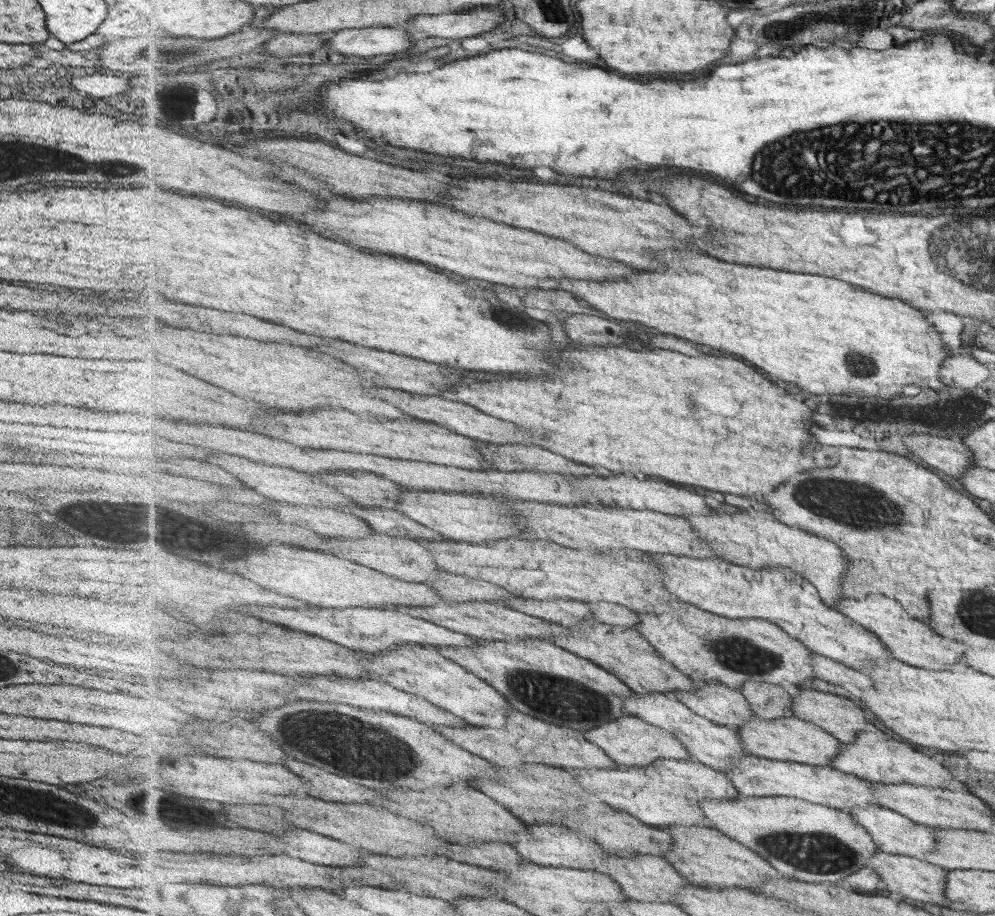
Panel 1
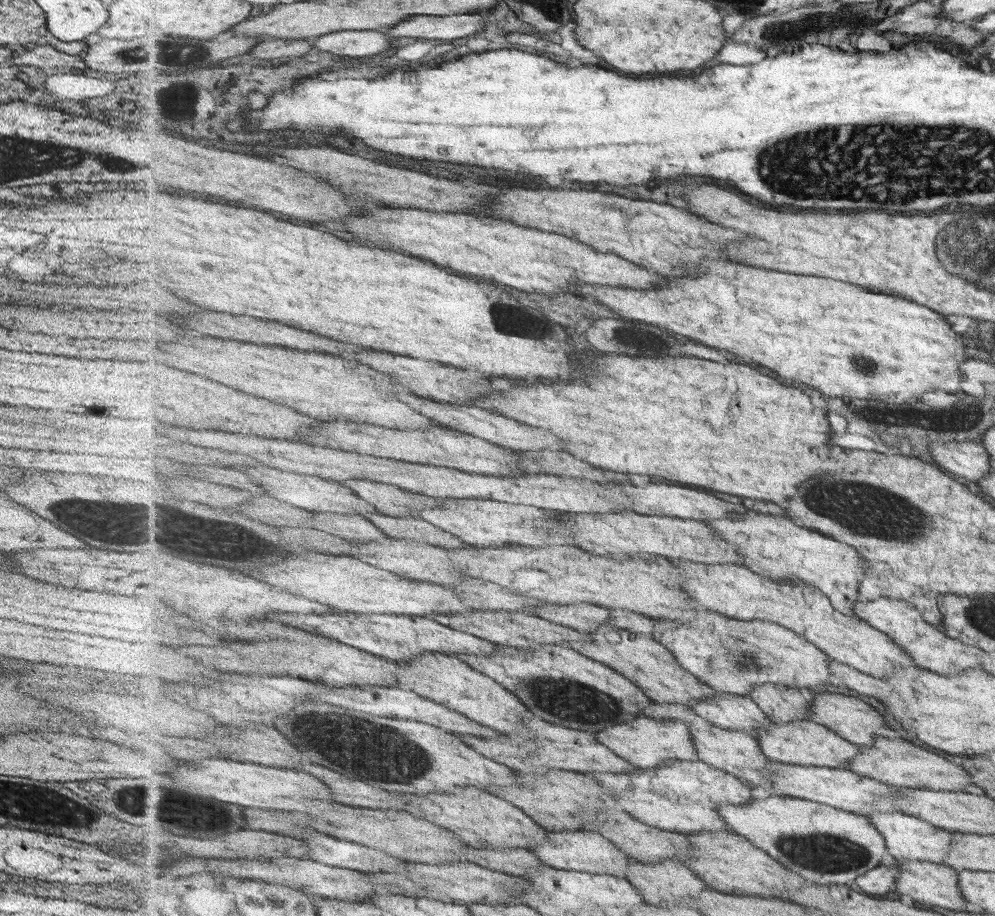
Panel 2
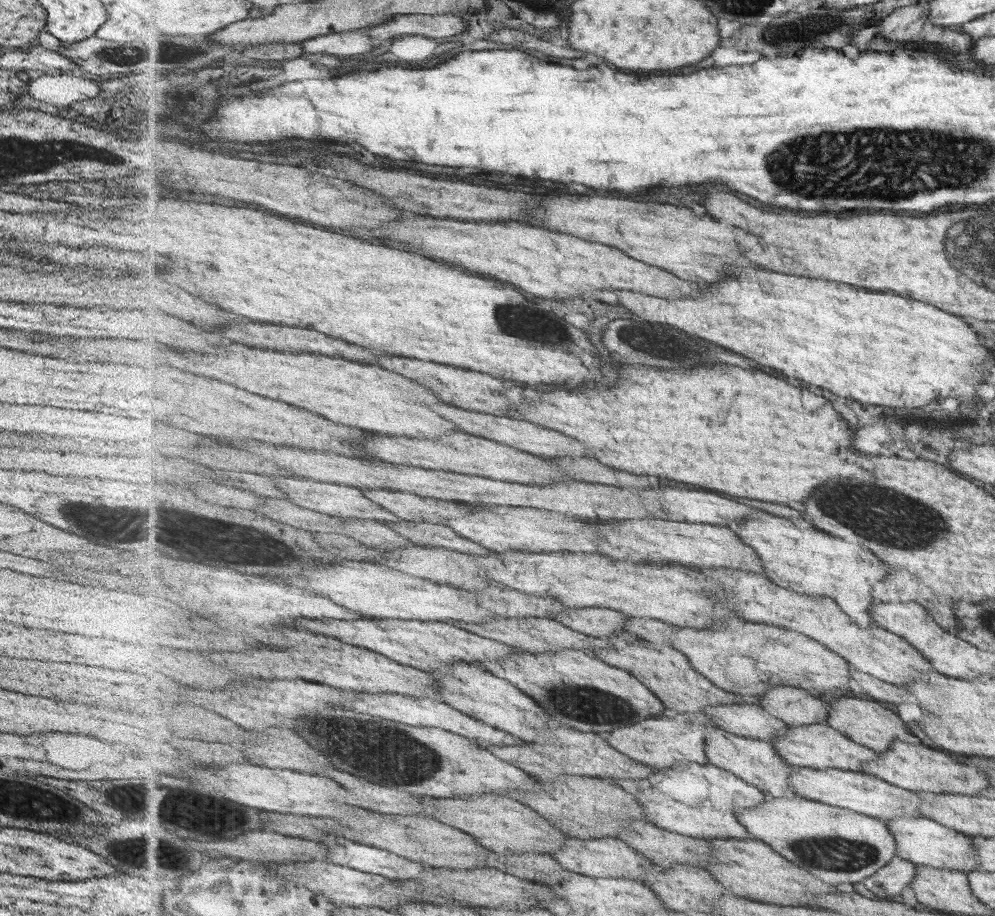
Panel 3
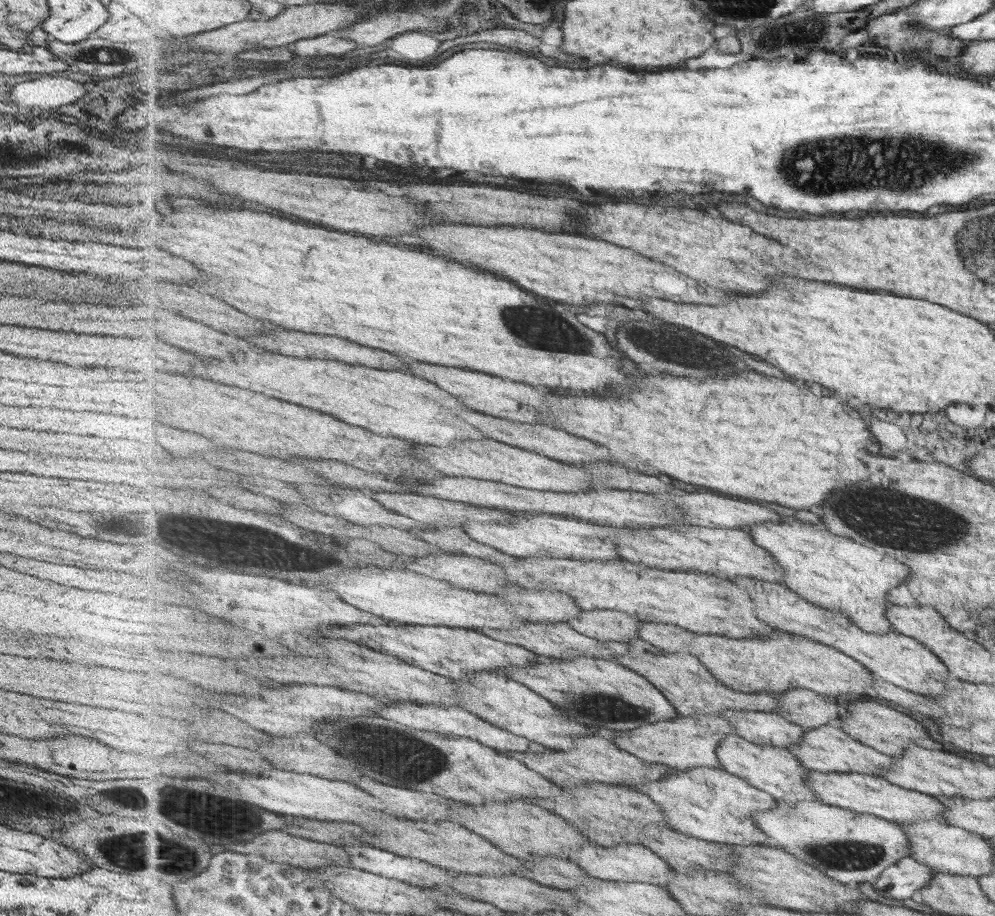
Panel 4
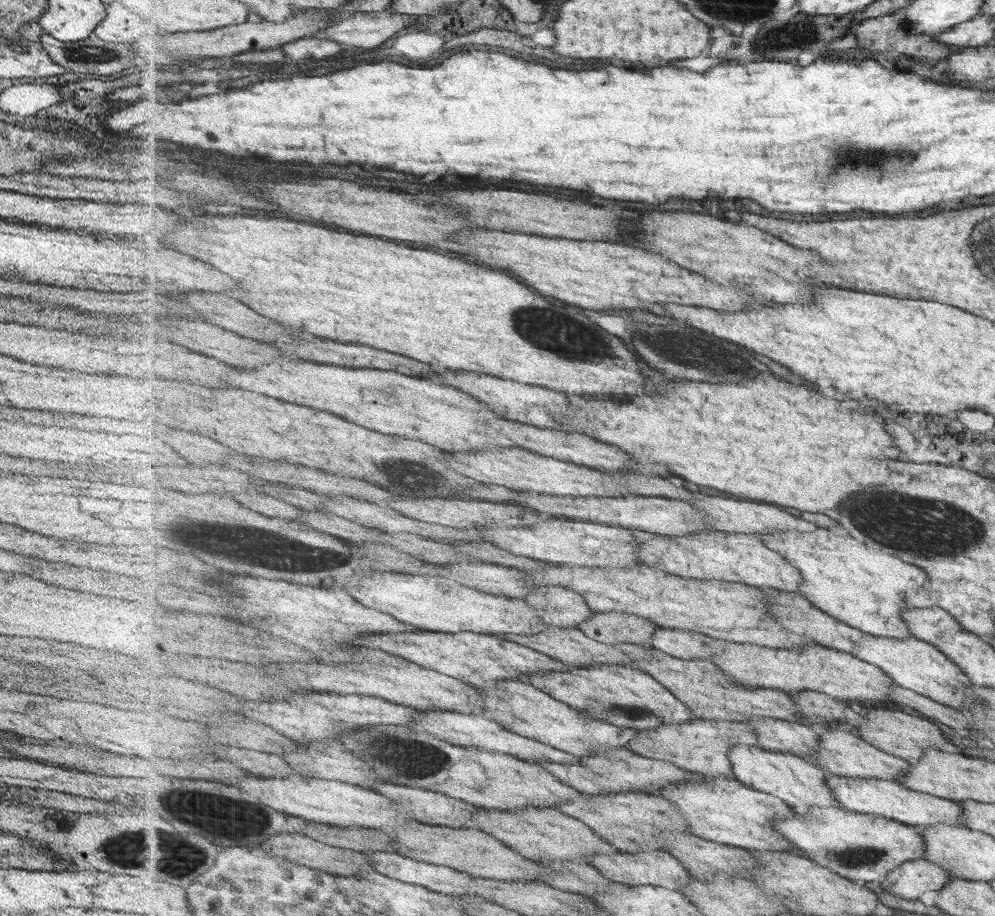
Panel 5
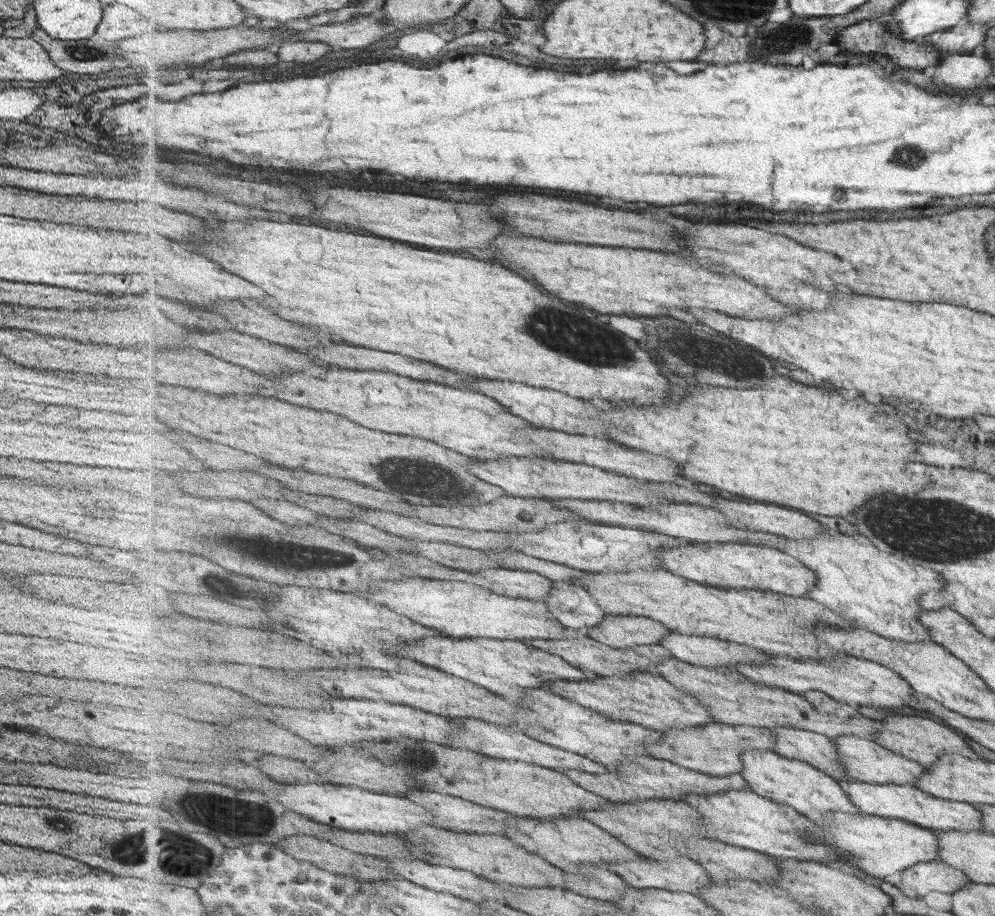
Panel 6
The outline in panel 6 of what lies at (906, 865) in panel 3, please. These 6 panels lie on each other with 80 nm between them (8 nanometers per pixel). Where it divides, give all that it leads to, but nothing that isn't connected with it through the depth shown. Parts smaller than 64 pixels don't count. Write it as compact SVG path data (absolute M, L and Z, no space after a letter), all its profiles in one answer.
M941 860L920 862L898 874L885 878L908 895L923 897L929 892L948 892L951 895L972 882L964 870Z

